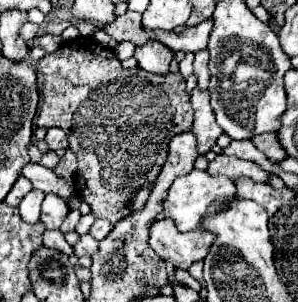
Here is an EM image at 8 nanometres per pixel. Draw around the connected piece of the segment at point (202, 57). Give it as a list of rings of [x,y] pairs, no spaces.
[[[202,49],[196,53],[196,61],[194,61],[194,73],[198,77],[198,89],[206,89],[208,81],[210,81],[210,71],[208,71],[208,63],[210,63],[210,53],[208,49]]]

